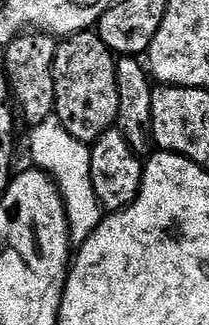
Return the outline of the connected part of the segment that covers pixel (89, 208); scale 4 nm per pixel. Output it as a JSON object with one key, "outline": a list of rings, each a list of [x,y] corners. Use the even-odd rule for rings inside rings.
{"outline":[[[57,118],[48,119],[36,124],[29,135],[29,151],[33,154],[34,168],[40,169],[57,185],[61,199],[65,202],[65,212],[69,222],[70,244],[80,245],[91,237],[103,218],[103,208],[99,197],[95,193],[95,185],[91,185],[91,147],[88,143],[81,143]]]}

